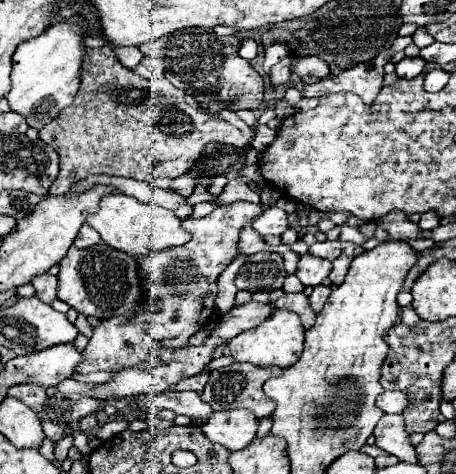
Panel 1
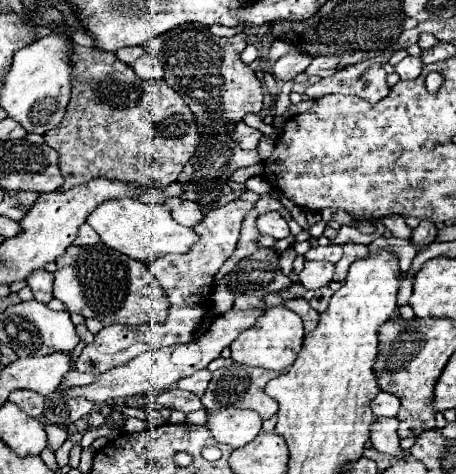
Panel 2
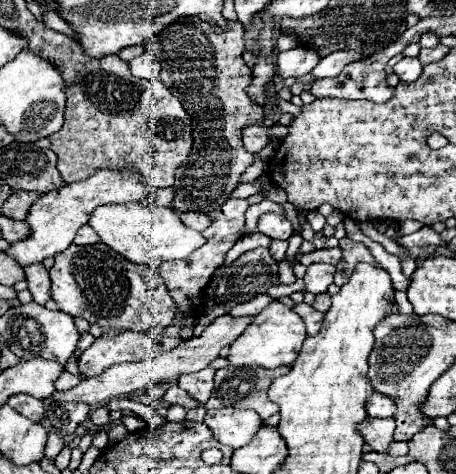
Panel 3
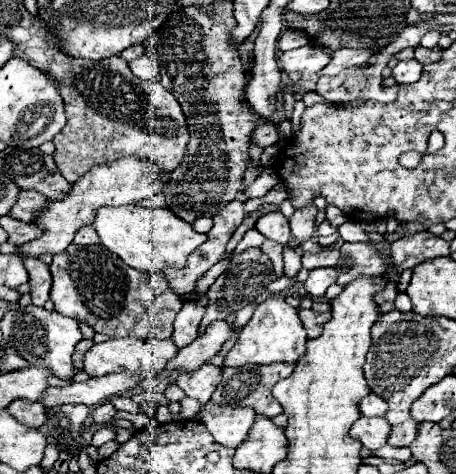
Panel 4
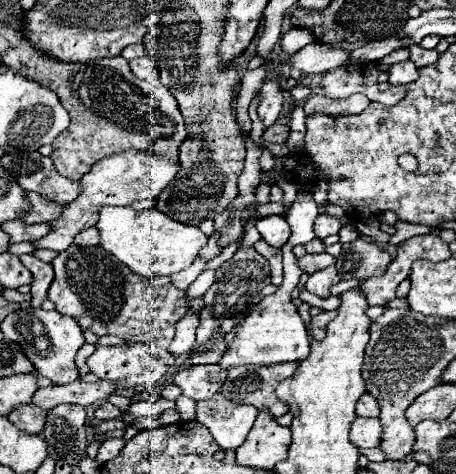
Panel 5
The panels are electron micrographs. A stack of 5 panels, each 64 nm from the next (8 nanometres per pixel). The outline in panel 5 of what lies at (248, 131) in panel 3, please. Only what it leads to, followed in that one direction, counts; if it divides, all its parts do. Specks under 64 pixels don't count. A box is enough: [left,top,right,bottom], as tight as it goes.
[262,124,290,142]

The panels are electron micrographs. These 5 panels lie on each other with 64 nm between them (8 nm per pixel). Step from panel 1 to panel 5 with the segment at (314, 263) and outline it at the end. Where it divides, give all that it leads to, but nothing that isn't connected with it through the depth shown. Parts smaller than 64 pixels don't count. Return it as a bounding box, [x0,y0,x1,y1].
[306,266,340,298]

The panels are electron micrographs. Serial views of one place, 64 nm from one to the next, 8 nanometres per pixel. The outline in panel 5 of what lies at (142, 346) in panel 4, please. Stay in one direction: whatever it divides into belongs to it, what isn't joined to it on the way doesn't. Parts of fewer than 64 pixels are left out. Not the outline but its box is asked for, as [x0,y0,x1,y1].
[88,342,176,388]

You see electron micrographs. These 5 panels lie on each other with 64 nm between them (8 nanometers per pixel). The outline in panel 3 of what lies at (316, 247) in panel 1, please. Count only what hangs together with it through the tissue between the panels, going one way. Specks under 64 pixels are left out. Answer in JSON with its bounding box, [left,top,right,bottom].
[300,246,342,266]

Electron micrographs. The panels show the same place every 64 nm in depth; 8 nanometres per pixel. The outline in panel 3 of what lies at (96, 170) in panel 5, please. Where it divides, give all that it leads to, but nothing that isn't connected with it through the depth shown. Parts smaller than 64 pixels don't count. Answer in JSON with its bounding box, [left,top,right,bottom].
[4,170,152,268]

